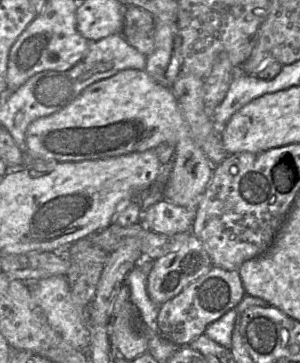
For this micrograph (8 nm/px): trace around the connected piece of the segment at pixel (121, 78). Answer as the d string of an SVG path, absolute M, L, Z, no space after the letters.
M125 69L97 81L59 111L33 121L26 130L24 150L38 161L83 161L143 152L155 149L163 142L174 144L174 156L162 199L194 210L195 215L195 208L210 183L214 166L195 142L172 89L157 83L145 70Z

